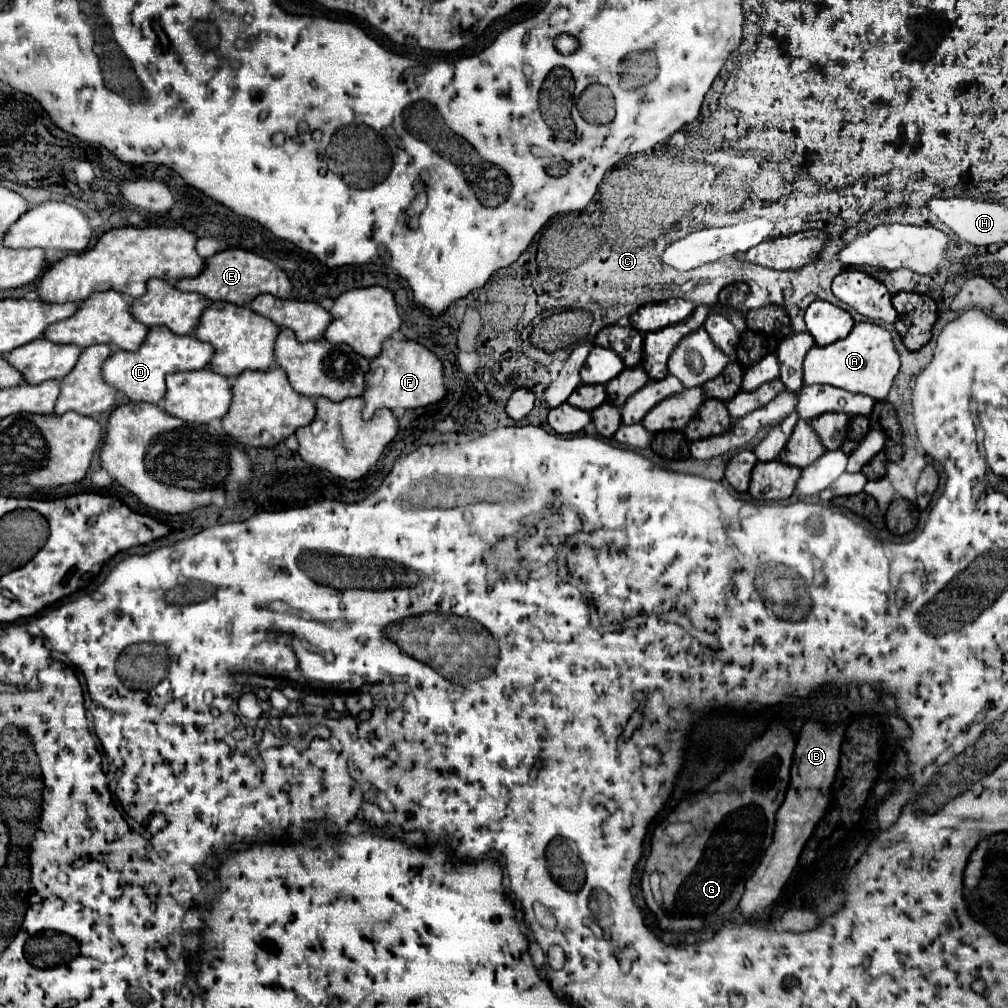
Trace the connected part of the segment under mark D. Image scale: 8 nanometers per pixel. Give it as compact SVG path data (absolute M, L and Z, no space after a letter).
M152 326L136 352L116 350L112 352L106 362L102 364L102 378L106 384L122 390L132 402L148 402L158 404L164 398L164 376L170 372L184 372L184 370L202 370L208 366L214 350L210 344L196 340L194 336L178 336L168 332L168 328Z

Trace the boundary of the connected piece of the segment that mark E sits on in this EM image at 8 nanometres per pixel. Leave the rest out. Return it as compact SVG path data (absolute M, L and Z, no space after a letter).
M228 248L206 258L206 266L196 278L176 280L174 288L182 292L196 292L206 298L212 296L211 301L232 302L232 304L246 304L254 296L264 294L264 292L276 298L290 298L290 292L292 292L292 284L284 270L280 270L274 262L262 256L248 250L240 250L240 248Z

